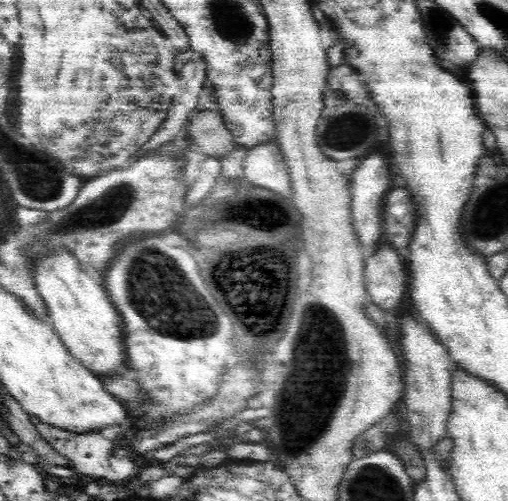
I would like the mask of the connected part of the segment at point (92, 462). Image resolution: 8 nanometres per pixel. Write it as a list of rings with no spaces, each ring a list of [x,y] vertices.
[[[28,414],[28,416],[31,424],[35,426],[35,430],[41,434],[41,438],[51,444],[55,452],[71,462],[69,468],[75,475],[87,475],[91,478],[105,477],[105,479],[109,479],[109,481],[113,483],[117,481],[127,482],[131,480],[132,477],[138,475],[139,472],[135,469],[135,465],[130,456],[121,459],[115,457],[115,451],[113,451],[115,443],[109,441],[109,439],[103,435],[103,430],[89,431],[89,433],[74,433],[73,430],[60,429],[59,427],[48,425],[39,420],[37,416],[33,416],[33,414]]]

